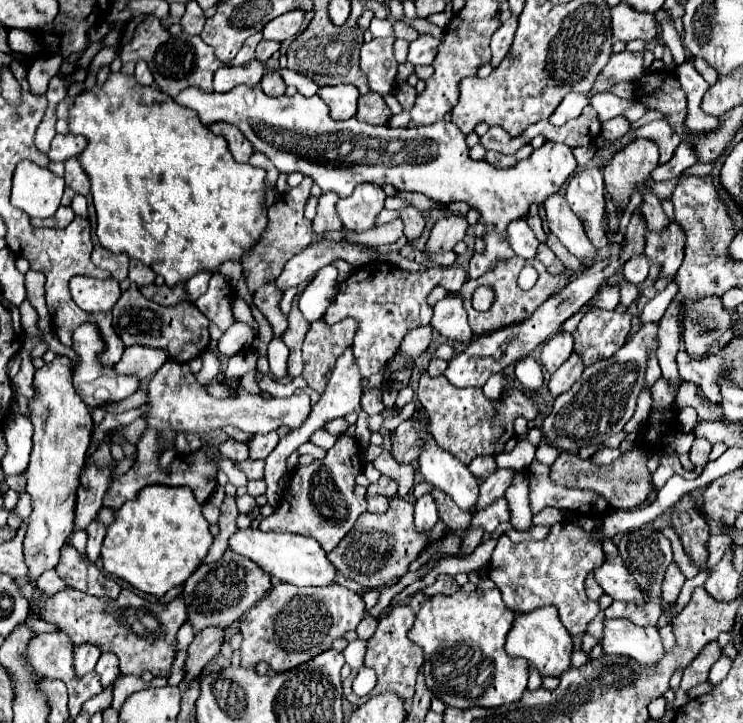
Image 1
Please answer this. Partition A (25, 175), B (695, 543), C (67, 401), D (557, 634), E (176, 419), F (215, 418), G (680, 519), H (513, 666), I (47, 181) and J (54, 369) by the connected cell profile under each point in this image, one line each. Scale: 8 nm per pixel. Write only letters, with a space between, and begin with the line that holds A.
A I
B G
C J
D
E F
H

